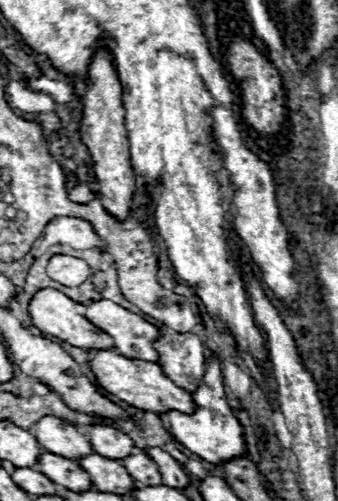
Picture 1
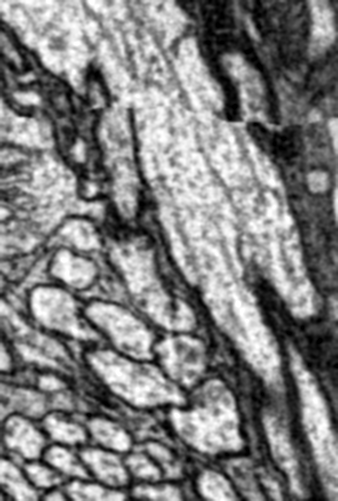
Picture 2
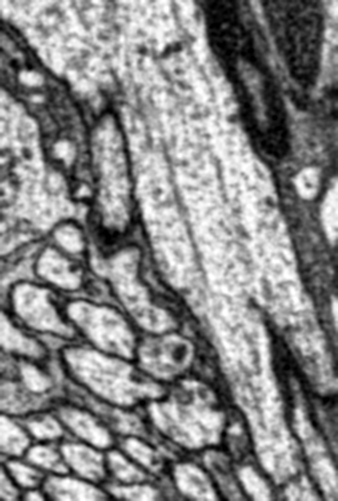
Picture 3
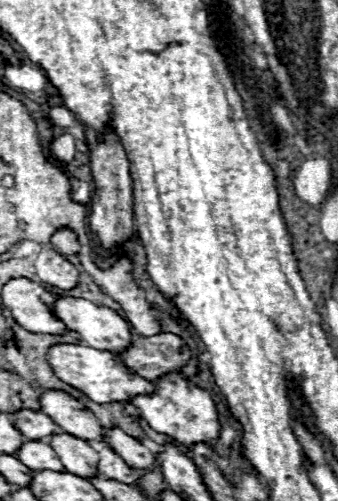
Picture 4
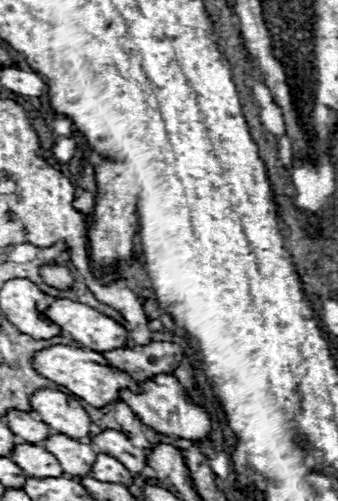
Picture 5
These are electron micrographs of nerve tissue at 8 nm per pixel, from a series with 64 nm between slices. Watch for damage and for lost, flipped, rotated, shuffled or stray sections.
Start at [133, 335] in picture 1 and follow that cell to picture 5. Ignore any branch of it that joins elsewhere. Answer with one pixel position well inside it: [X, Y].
[99, 332]

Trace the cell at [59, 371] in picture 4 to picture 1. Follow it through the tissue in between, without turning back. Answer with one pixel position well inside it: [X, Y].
[146, 385]

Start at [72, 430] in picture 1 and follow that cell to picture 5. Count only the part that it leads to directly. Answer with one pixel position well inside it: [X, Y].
[27, 428]

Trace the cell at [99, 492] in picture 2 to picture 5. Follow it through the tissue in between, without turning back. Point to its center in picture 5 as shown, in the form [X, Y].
[70, 500]

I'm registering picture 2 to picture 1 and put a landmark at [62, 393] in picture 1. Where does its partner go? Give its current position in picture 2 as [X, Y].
[73, 391]

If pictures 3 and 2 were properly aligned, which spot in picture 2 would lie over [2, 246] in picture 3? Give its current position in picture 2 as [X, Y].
[12, 246]

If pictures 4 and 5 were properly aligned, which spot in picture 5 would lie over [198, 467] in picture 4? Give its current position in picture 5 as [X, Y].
[201, 472]

